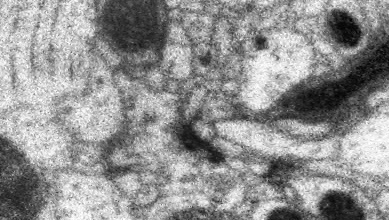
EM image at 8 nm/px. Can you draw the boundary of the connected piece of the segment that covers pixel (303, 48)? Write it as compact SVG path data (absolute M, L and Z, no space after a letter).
M254 28L248 33L248 38L240 37L244 41L242 78L246 80L238 80L236 100L244 116L256 118L276 108L288 92L292 92L296 86L310 79L312 68L314 68L316 40L308 42L306 36L288 28L272 28L272 30Z

